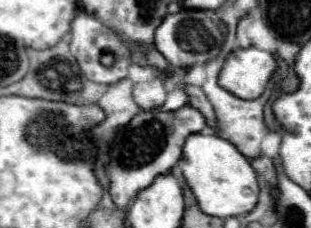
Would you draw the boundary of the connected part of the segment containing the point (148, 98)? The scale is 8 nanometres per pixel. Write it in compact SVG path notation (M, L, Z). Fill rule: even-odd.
M155 79L153 83L137 83L133 87L133 99L145 111L159 109L165 103L165 97L167 97L167 91L161 79Z

